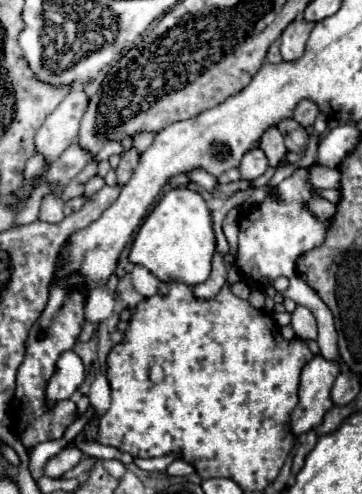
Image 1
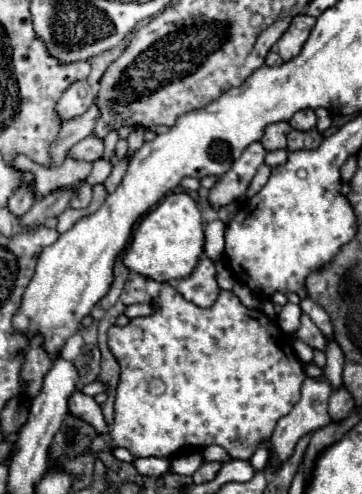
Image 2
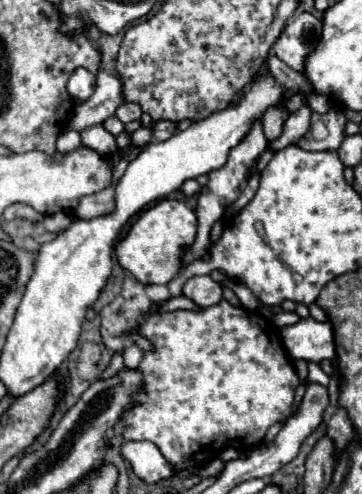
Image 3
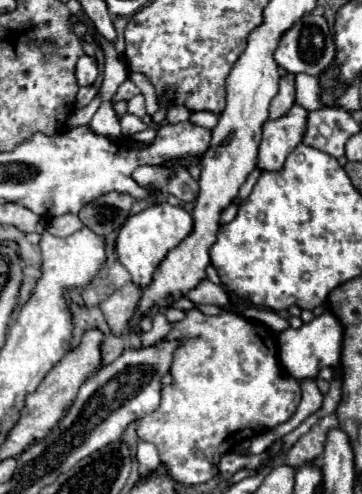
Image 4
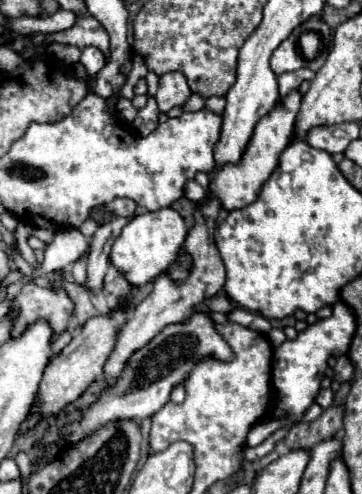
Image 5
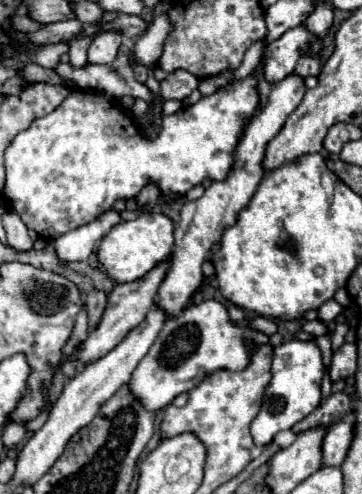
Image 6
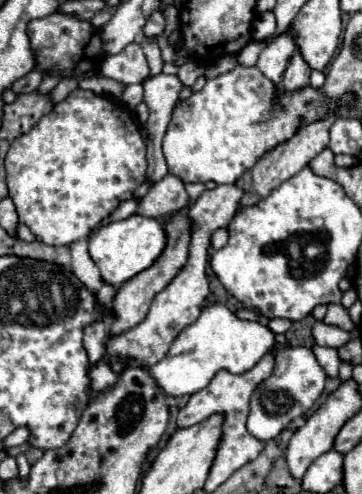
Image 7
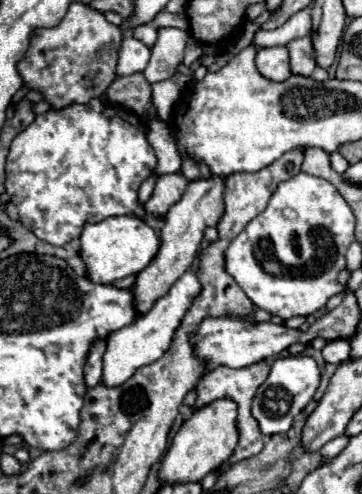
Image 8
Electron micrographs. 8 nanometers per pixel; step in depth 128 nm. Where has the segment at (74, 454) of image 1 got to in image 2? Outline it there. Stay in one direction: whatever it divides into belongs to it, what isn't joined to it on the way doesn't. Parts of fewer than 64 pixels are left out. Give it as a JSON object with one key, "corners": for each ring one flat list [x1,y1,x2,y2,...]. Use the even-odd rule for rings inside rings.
{"corners":[[164,282,160,294,150,304,154,308,150,316,134,318,126,326,112,326,108,330,110,352,120,364,114,422,106,434,98,434,92,440,84,454,108,452,122,446,140,458,172,458,188,448,218,444,232,458,248,460,262,442,270,440,276,422,300,400,306,370,292,348,290,336,262,310,246,308,236,294,226,290,220,290,210,308,200,308],[152,380,162,382,164,390,160,394,150,392]]}

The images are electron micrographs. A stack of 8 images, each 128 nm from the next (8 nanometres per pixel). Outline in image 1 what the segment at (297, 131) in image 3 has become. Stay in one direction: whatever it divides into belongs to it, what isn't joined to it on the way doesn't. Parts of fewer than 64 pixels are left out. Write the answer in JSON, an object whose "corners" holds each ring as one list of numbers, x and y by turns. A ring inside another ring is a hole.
{"corners":[[300,100,298,106,294,108,294,116,292,118,306,128,306,126,314,124,314,120,316,120,318,114,320,114,320,108,312,100]]}

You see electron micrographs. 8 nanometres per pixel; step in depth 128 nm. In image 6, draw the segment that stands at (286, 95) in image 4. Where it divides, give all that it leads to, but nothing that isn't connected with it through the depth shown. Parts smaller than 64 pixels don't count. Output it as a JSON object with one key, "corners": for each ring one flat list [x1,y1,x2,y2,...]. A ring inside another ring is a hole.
{"corners":[[300,58,300,64,296,64,294,74,300,78,308,78,308,76,318,76,320,72,320,58]]}

